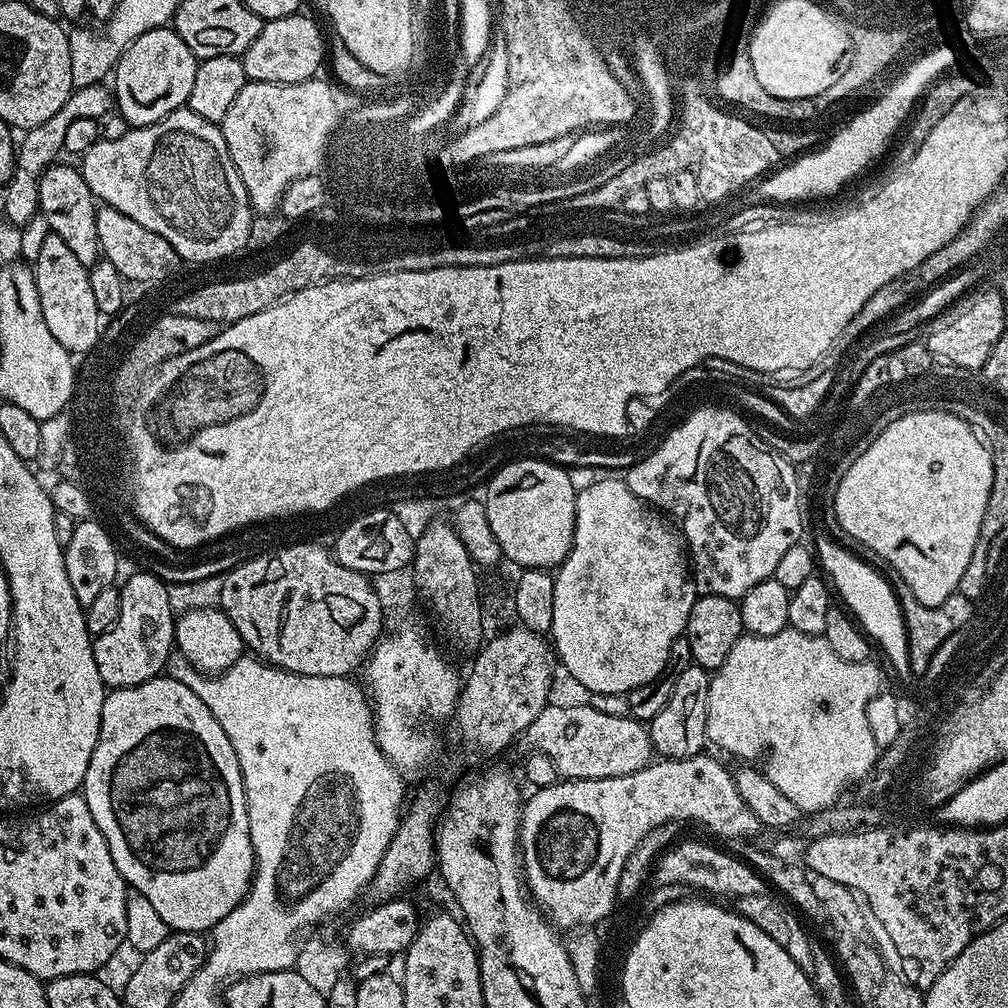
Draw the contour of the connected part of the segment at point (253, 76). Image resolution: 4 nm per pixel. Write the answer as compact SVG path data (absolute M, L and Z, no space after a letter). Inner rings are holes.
M305 14L265 20L258 38L250 42L243 54L244 72L249 81L297 84L317 75L320 63L326 60L326 44L320 28Z

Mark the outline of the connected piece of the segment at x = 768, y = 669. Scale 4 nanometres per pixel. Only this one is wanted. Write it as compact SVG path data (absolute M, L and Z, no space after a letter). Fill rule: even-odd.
M787 627L783 628L778 634L769 636L753 636L745 634L741 636L740 641L726 654L726 662L715 669L714 675L710 679L710 702L708 703L708 713L706 714L706 730L708 731L709 741L720 748L725 748L728 752L733 752L736 756L741 756L741 761L751 762L759 767L761 772L798 806L801 813L807 814L817 812L823 808L830 808L841 799L844 791L851 789L871 773L876 764L878 749L874 742L874 734L870 734L870 726L866 726L866 706L870 698L874 698L876 693L881 691L880 672L874 666L875 663L869 662L859 664L858 662L846 662L846 658L838 658L834 650L830 650L830 642L826 642L823 636L811 636L802 634L798 630Z

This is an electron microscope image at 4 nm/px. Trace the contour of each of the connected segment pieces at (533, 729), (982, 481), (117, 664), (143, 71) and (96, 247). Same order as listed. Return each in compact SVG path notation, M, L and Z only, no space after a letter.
M549 702L530 722L530 726L524 731L523 743L529 744L532 752L541 752L554 762L557 773L565 780L601 780L602 778L618 778L626 774L641 772L648 767L654 756L652 739L647 727L641 721L633 720L631 716L615 716L606 714L602 710L592 707L591 703L584 704L556 704Z
M938 410L908 413L886 426L870 442L865 452L845 471L833 500L833 509L842 530L846 530L846 534L854 534L854 538L858 538L858 542L870 546L870 550L874 550L874 554L882 554L882 558L886 558L886 562L890 562L890 566L894 566L894 570L898 570L898 574L902 574L902 582L906 582L906 586L910 586L910 590L914 590L914 598L918 598L918 602L922 602L922 606L942 606L942 602L946 602L946 598L950 598L957 592L962 582L962 574L966 574L966 566L970 566L970 554L974 554L974 546L978 542L978 534L982 530L982 516L985 513L993 477L994 466L991 464L991 454L987 444L978 435L977 430L962 417Z
M136 572L125 584L122 584L122 610L118 610L118 622L106 634L95 637L92 641L94 662L98 666L98 674L102 678L105 689L129 688L138 686L147 680L153 680L168 667L168 658L173 655L176 643L177 617L170 606L167 594L168 584L160 581L152 572Z
M175 27L155 28L139 36L121 55L114 69L114 108L133 128L144 128L165 120L171 112L187 105L194 86L198 61L195 54L182 42Z
M62 163L52 164L41 174L39 215L46 218L51 235L62 238L62 242L70 246L74 258L89 268L102 256L96 225L98 201L93 196L90 186L86 186L79 167L72 165L71 168L70 165Z

